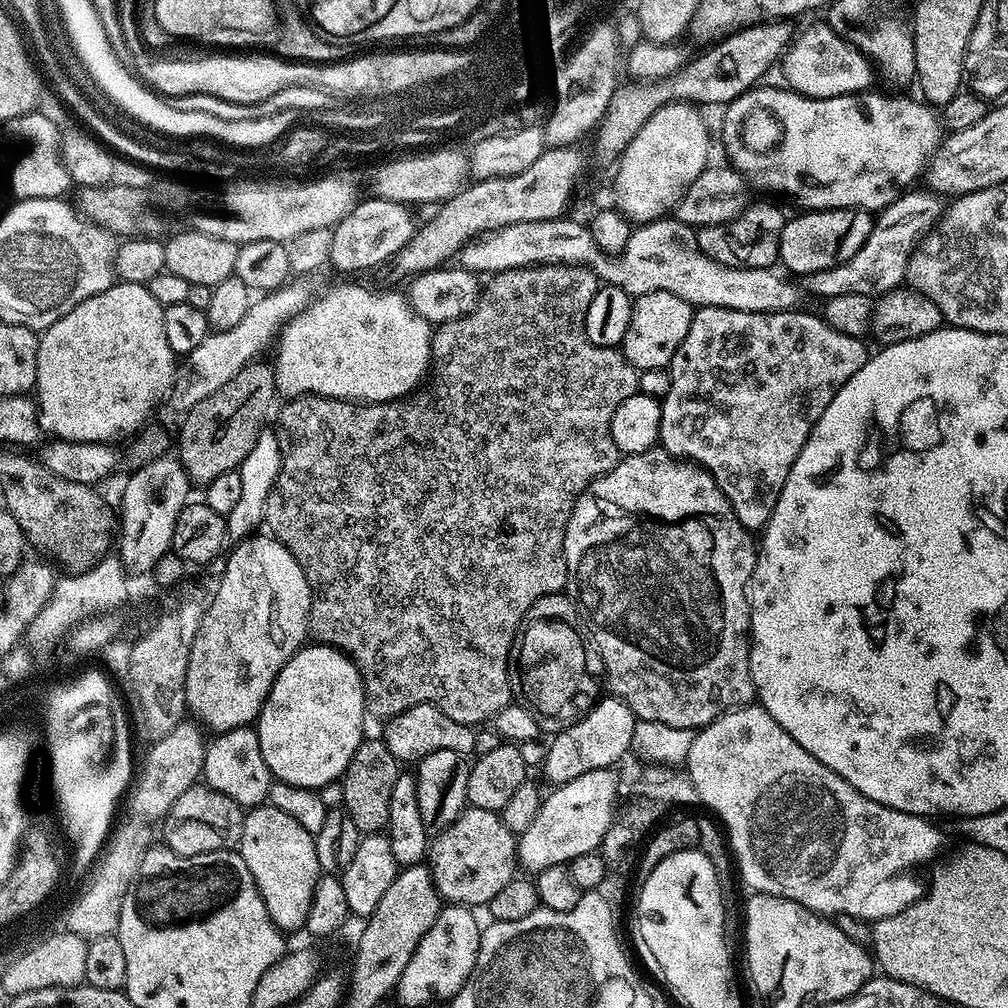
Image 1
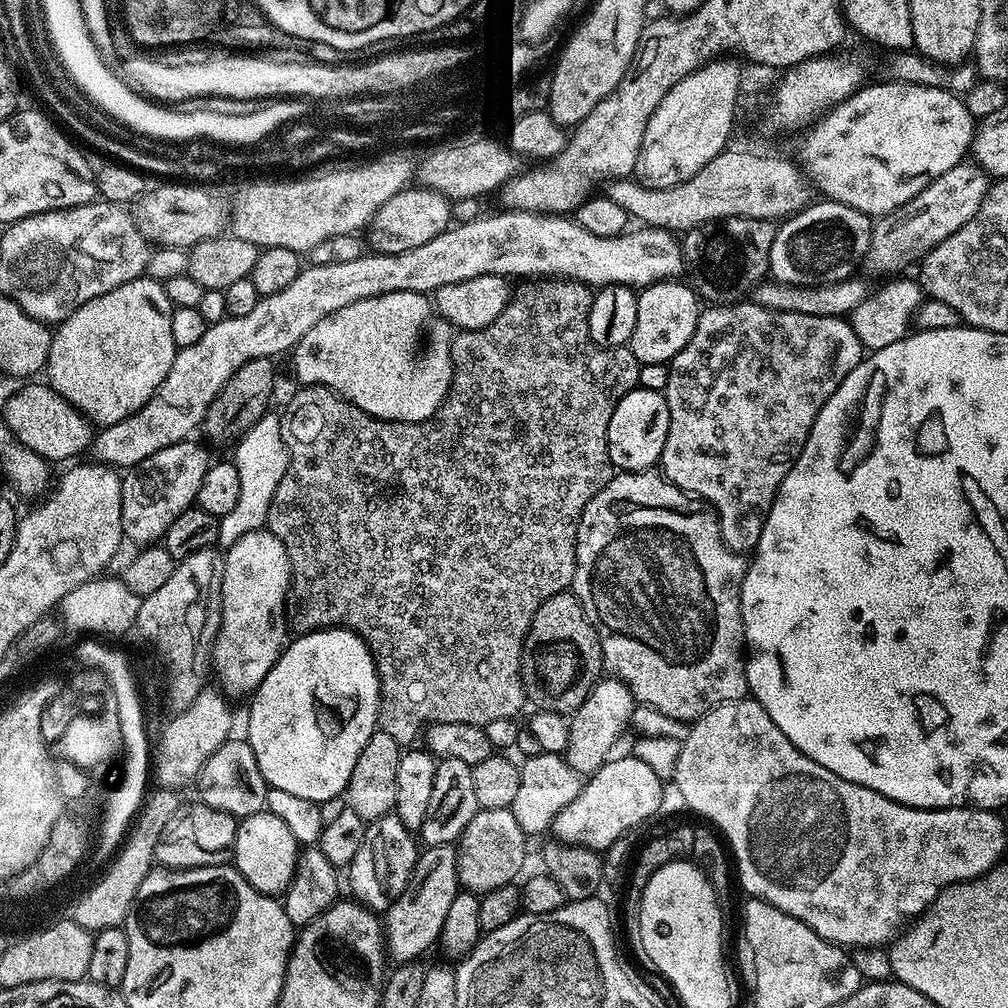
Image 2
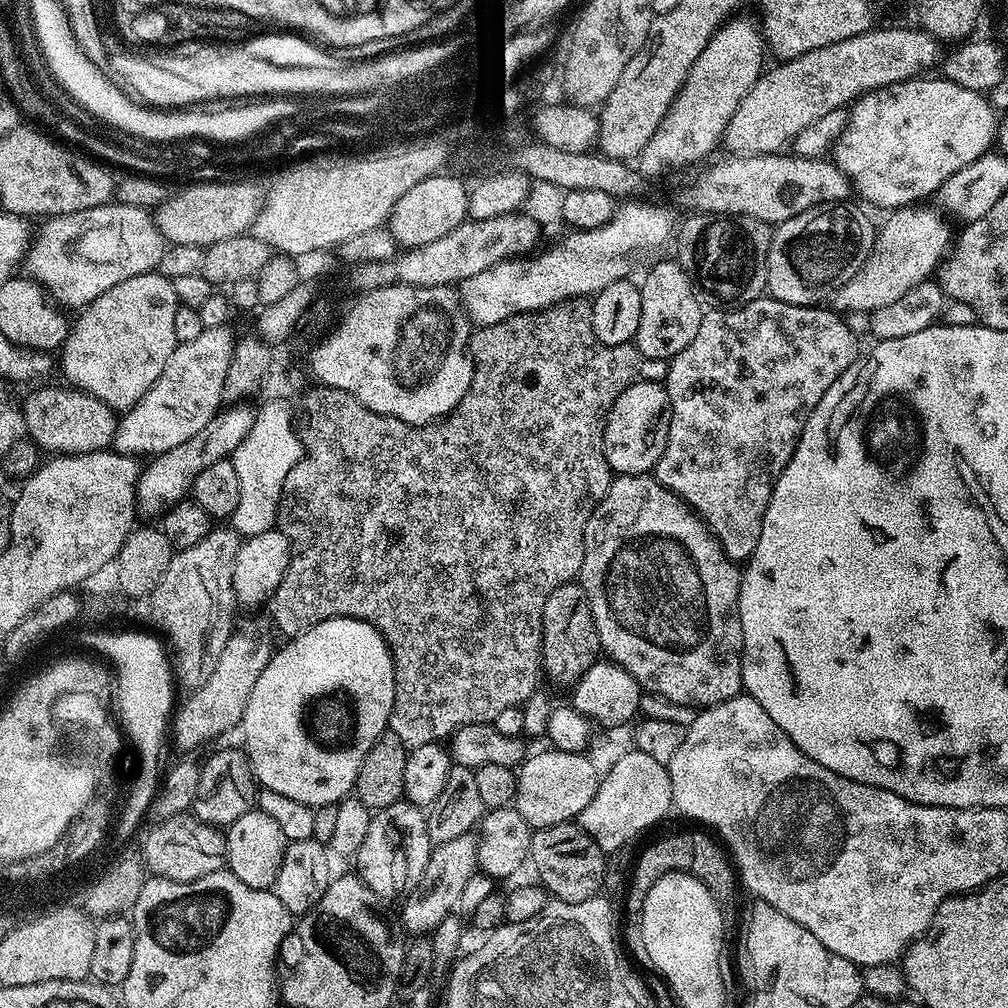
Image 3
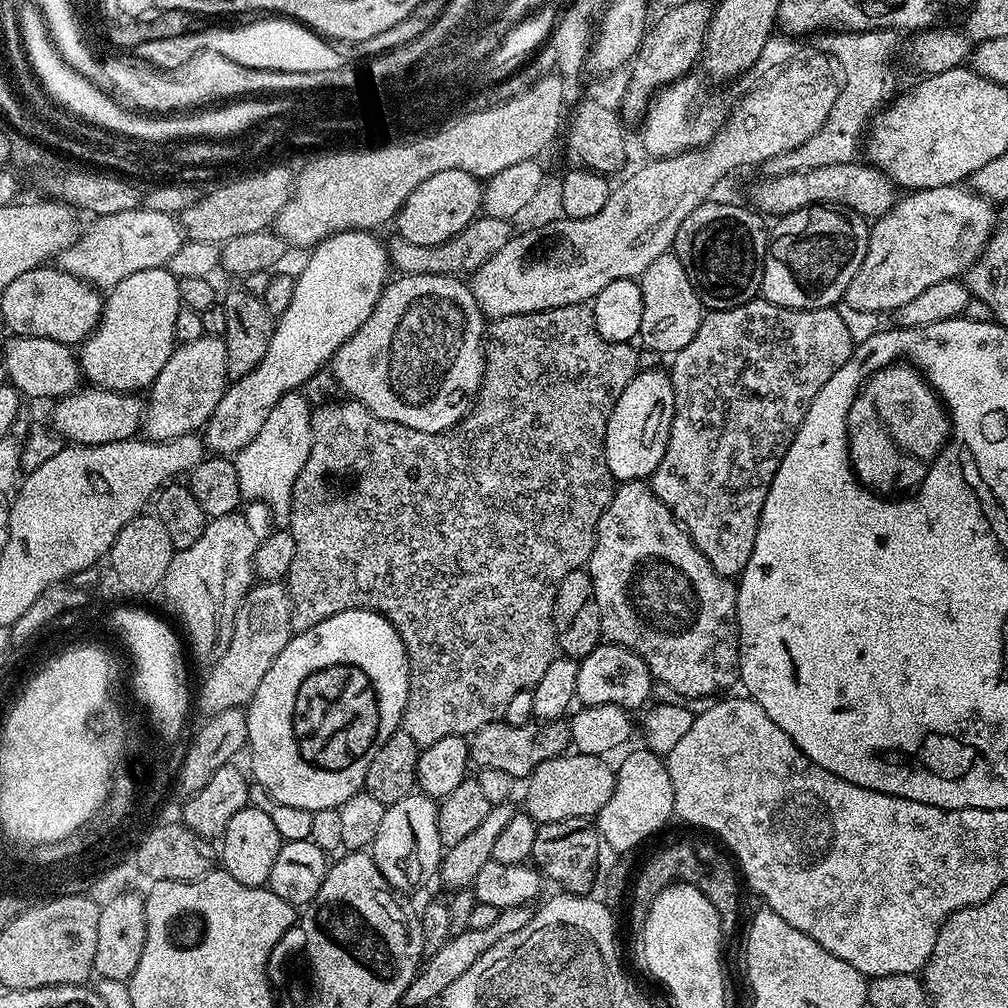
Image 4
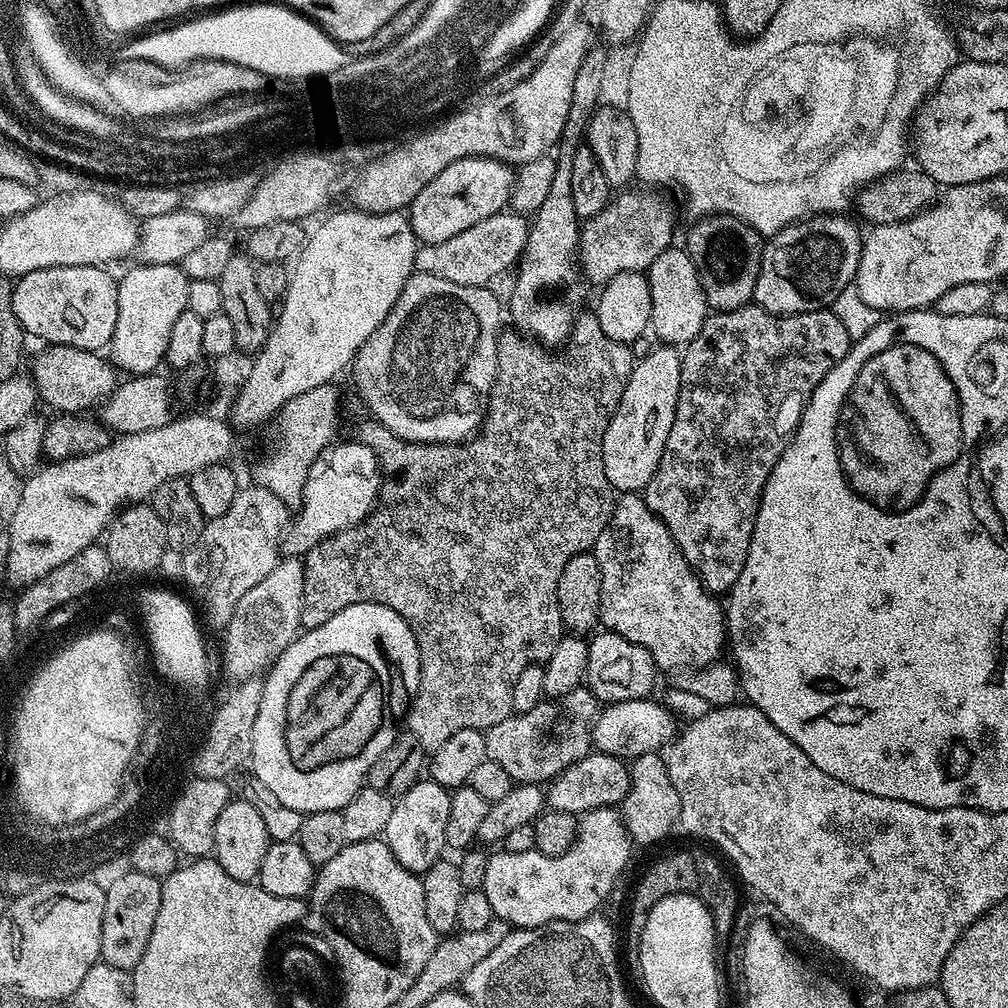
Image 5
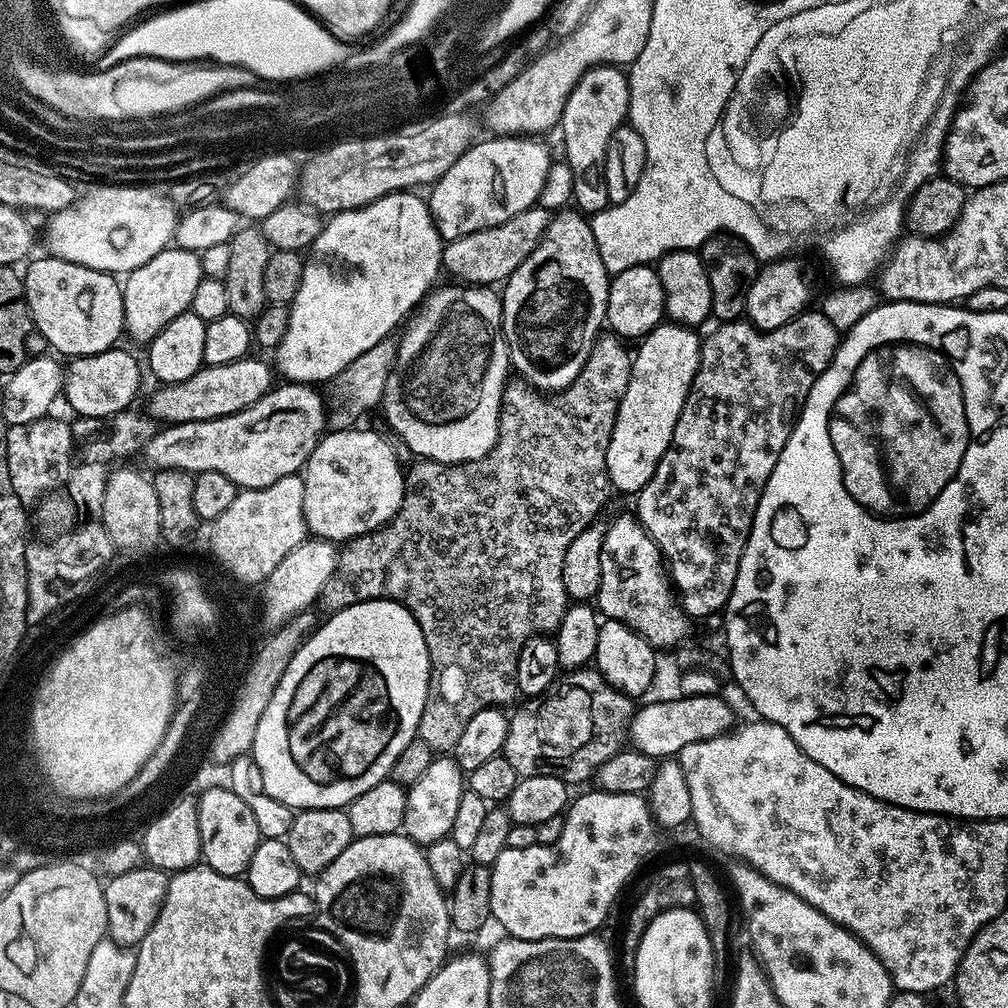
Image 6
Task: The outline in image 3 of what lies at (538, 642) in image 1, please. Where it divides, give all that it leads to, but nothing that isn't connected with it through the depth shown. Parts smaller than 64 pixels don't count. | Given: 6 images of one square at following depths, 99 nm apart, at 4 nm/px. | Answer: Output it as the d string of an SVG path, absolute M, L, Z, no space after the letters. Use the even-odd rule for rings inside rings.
M576 582L558 586L558 590L546 598L546 606L542 610L540 662L543 675L549 676L556 684L575 685L582 674L586 674L586 670L597 663L601 652L598 630L584 589Z

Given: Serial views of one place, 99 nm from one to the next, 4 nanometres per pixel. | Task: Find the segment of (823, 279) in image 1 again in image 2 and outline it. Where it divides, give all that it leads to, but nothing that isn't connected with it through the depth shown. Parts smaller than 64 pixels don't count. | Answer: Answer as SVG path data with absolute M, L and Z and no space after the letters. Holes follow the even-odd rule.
M970 162L956 164L946 174L942 174L930 186L926 186L903 208L879 217L872 229L872 241L868 247L868 255L864 257L863 267L868 267L876 276L888 278L900 274L903 268L915 265L924 259L924 255L938 246L954 230L961 228L982 206L984 195L990 187L989 177L984 170Z

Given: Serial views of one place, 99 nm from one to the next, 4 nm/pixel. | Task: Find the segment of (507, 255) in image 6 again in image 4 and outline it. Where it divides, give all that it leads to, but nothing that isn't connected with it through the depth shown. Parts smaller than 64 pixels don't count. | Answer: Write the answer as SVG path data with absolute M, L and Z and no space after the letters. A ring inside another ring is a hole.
M481 215L461 230L457 236L442 242L438 246L414 246L414 242L406 242L399 234L387 237L386 247L391 267L405 276L454 276L467 277L483 266L486 261L514 235L513 225L502 218Z

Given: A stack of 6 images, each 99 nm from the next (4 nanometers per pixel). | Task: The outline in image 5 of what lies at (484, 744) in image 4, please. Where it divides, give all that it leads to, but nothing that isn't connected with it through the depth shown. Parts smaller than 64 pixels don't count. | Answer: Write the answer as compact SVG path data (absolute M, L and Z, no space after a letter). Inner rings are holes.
M579 686L555 702L541 702L534 710L507 716L484 732L487 759L498 762L516 784L551 782L558 773L574 766L593 747L592 725L598 701L587 687Z

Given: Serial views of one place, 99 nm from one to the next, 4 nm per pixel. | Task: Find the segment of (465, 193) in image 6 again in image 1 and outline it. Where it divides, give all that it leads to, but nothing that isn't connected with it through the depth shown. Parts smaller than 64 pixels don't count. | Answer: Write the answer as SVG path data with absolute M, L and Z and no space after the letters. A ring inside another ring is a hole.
M379 198L361 199L332 229L331 267L340 272L360 272L363 268L376 268L391 261L418 229L418 220L412 217L412 212L406 204Z

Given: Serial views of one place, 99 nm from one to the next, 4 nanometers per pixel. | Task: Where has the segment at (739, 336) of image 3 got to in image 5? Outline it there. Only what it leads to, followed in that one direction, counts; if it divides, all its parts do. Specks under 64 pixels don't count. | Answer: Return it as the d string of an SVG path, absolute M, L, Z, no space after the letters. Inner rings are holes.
M749 302L743 308L735 308L733 312L716 312L709 315L704 322L704 329L683 349L680 357L680 393L676 403L674 422L670 426L670 434L666 438L666 446L662 458L658 462L658 470L654 470L654 478L650 478L650 482L642 490L642 495L646 506L668 527L674 542L680 547L680 552L707 592L727 593L742 574L742 566L746 562L746 554L750 550L754 522L760 509L760 495L764 492L768 475L772 473L778 458L782 458L786 446L796 433L796 428L800 425L800 419L804 417L804 410L808 406L812 391L822 383L830 370L834 370L834 366L838 362L842 362L842 358L846 358L849 347L848 328L832 313L832 310L799 312L793 316L775 316L773 312L768 312L755 303Z

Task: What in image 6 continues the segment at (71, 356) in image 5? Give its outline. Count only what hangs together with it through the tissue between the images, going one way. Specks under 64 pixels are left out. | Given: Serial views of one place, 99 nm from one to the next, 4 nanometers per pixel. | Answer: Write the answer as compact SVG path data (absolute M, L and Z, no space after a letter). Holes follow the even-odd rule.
M120 346L93 356L78 356L67 361L62 372L62 396L80 418L112 418L116 413L129 409L132 399L140 390L142 364Z

